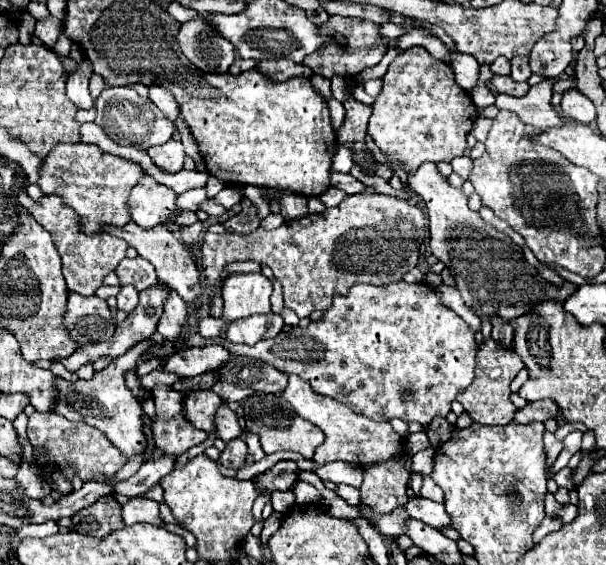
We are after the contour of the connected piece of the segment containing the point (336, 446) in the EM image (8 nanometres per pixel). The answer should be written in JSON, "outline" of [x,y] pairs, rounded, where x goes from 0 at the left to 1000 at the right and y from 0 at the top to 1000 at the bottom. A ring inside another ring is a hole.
{"outline":[[[477,662],[477,680],[464,694],[464,701],[477,715],[483,715],[487,729],[497,740],[510,743],[513,750],[526,754],[536,765],[536,782],[520,796],[520,807],[517,807],[523,821],[566,814],[566,818],[602,825],[602,821],[616,821],[616,818],[629,818],[629,814],[642,814],[649,807],[668,804],[668,779],[649,765],[642,747],[616,747],[612,740],[599,740],[596,733],[586,733],[583,726],[569,722],[569,715],[517,694],[513,683],[487,662]]]}

